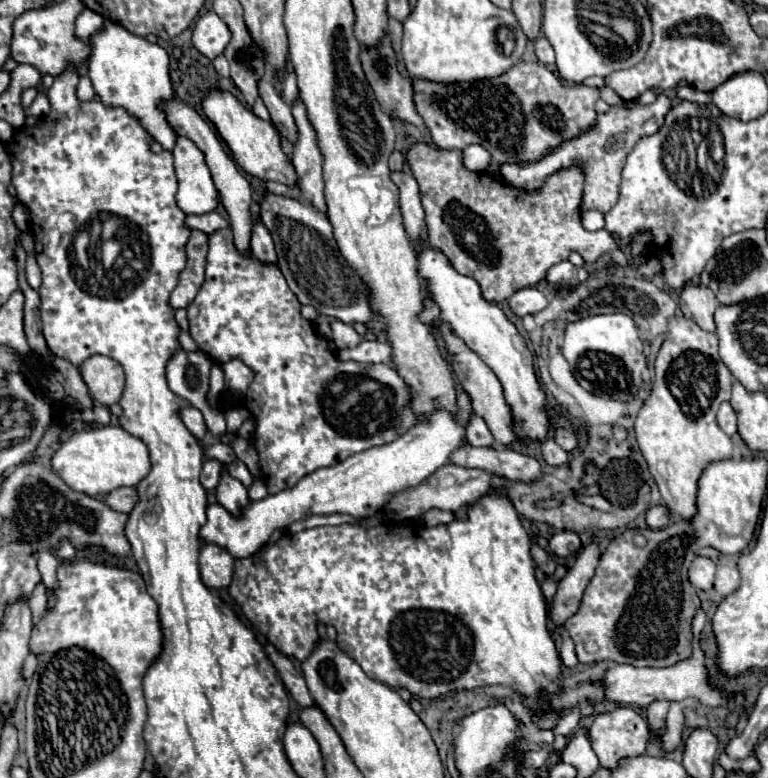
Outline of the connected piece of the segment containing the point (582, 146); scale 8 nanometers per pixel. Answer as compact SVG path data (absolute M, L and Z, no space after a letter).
M659 94L653 104L637 104L631 108L623 104L611 106L605 114L597 116L597 124L593 124L589 132L581 132L581 136L575 136L573 140L565 140L565 144L553 148L549 156L537 160L537 164L501 164L501 174L505 174L505 182L511 186L535 190L555 170L569 166L571 162L581 162L585 166L585 192L583 192L581 210L609 212L609 208L613 208L613 204L617 204L619 198L619 174L623 170L627 154L633 150L639 138L651 136L661 128L665 114L669 110L671 110L671 100L665 94Z

